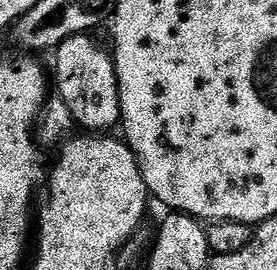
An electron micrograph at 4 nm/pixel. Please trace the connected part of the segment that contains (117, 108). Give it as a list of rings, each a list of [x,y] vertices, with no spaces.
[[[76,33],[57,45],[55,56],[57,58],[53,61],[53,69],[51,65],[55,92],[63,97],[74,122],[93,135],[113,131],[113,128],[116,130],[121,123],[121,100],[117,65],[113,62],[112,52],[106,46],[104,49],[93,35]]]

